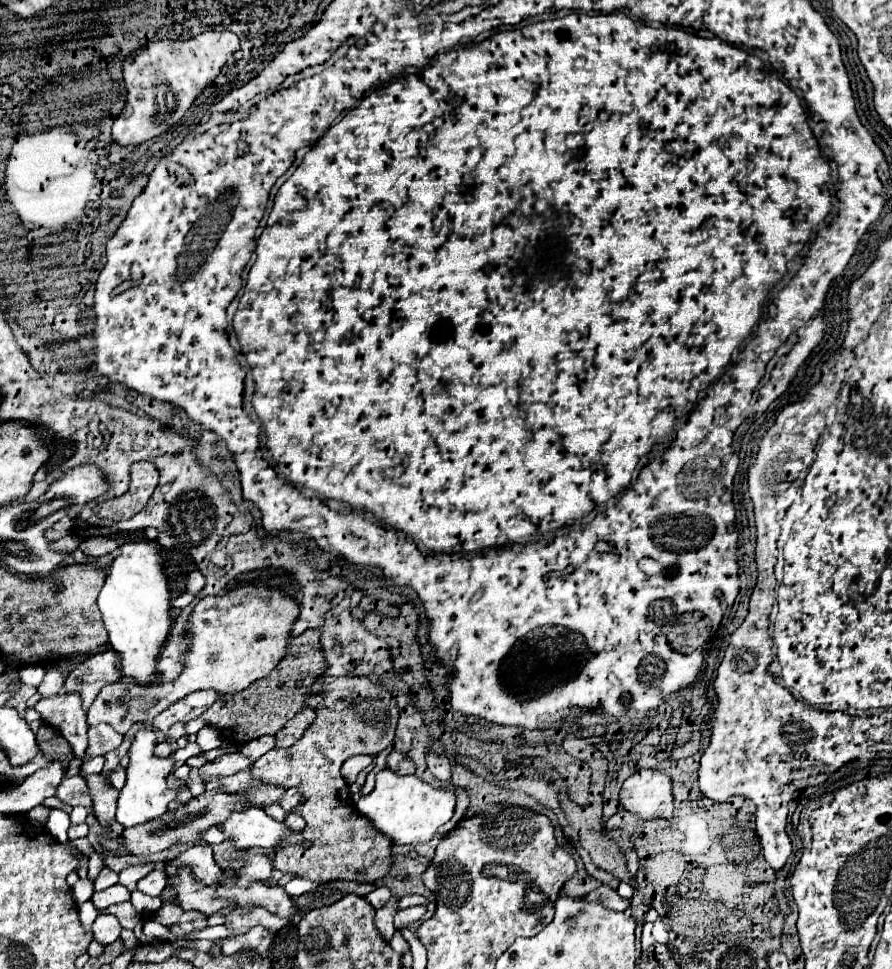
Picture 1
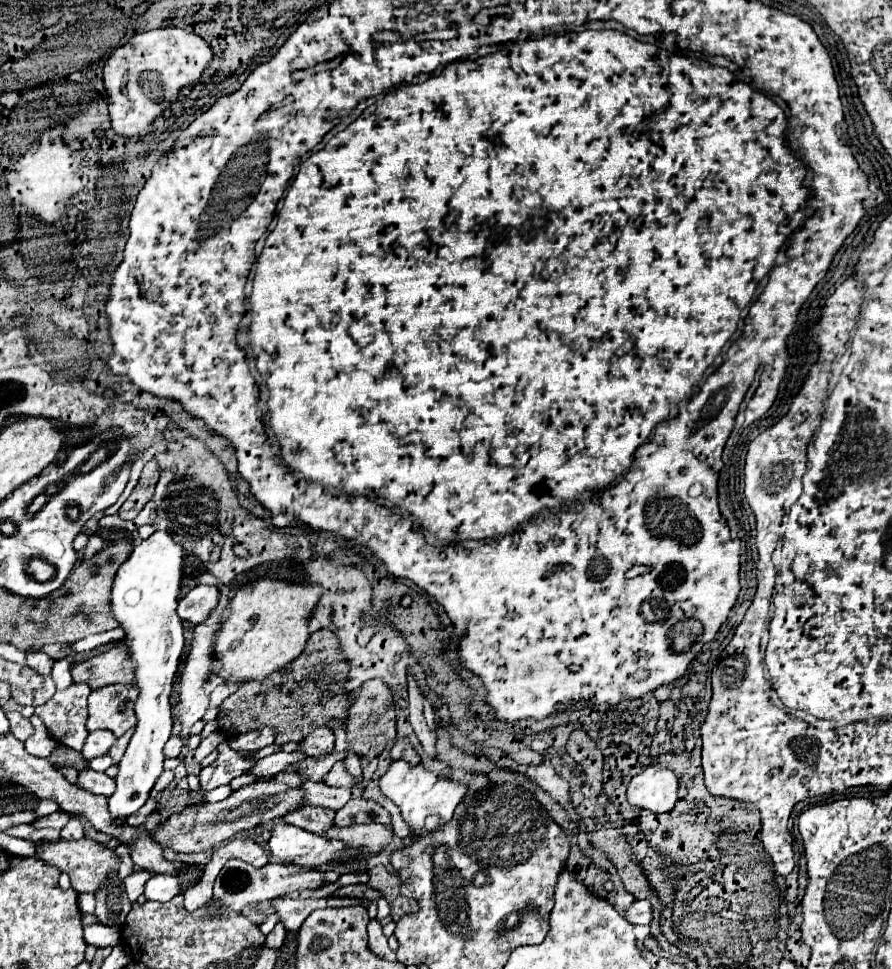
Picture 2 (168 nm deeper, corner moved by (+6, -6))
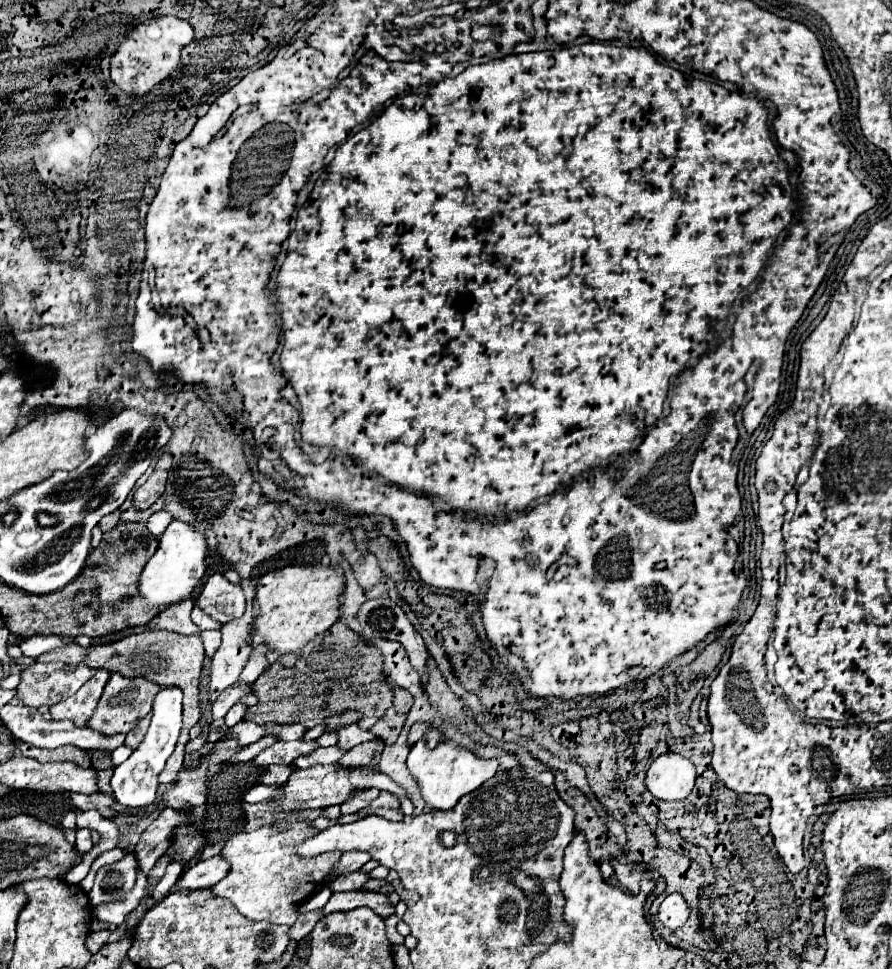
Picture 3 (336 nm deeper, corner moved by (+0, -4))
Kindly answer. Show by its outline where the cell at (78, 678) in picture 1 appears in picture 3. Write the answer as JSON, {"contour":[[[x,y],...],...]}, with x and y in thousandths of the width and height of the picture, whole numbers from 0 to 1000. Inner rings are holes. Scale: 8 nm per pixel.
{"contour":[[[163,650],[154,652],[147,656],[140,656],[131,663],[124,665],[102,665],[98,669],[89,665],[75,665],[59,669],[41,679],[44,683],[73,683],[73,685],[98,685],[100,689],[122,689],[122,693],[133,693],[142,700],[154,700],[160,698],[169,704],[176,704],[180,708],[198,708],[205,712],[205,753],[201,760],[201,766],[196,770],[194,780],[187,784],[185,795],[178,799],[178,807],[192,809],[205,791],[205,780],[207,780],[207,770],[212,766],[212,753],[221,747],[225,739],[223,731],[223,704],[225,704],[225,691],[228,691],[228,681],[230,681],[230,671],[228,671],[228,660],[223,654],[205,656],[196,654],[189,650]]]}

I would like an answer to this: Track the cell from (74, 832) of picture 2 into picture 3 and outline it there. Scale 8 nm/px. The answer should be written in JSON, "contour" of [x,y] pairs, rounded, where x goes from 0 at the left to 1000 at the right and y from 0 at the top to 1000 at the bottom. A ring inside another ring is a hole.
{"contour":[[[89,854],[89,857],[86,857],[86,879],[95,881],[95,879],[100,879],[102,875],[104,875],[104,869],[102,869],[102,861],[100,861],[100,857]]]}

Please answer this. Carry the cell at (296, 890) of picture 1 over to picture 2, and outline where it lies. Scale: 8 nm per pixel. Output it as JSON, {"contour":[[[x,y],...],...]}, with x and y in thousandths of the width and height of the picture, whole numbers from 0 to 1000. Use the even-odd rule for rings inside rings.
{"contour":[[[385,902],[380,904],[378,912],[389,914],[389,912],[409,912],[414,908],[414,902]]]}

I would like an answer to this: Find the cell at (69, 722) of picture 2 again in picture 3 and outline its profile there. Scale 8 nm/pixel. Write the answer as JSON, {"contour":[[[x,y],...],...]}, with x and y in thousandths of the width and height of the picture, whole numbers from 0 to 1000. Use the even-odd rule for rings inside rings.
{"contour":[[[109,691],[107,698],[95,704],[82,718],[77,718],[75,722],[71,724],[64,724],[57,729],[57,739],[59,743],[80,743],[82,747],[86,749],[95,749],[100,739],[104,737],[111,720],[113,720],[113,714],[115,714],[115,708],[120,706],[124,693],[122,691]]]}

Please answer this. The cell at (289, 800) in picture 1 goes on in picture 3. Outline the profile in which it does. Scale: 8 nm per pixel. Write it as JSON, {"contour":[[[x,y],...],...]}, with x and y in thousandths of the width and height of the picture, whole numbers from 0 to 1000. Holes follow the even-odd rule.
{"contour":[[[420,813],[411,815],[411,817],[405,817],[405,819],[398,819],[396,826],[389,826],[385,830],[385,840],[396,840],[396,838],[402,838],[402,836],[411,834],[423,821],[425,821],[425,815],[420,815]]]}

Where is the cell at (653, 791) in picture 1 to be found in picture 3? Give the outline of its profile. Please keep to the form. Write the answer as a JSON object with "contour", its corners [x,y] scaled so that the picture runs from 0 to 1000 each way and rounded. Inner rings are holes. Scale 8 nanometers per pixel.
{"contour":[[[741,778],[725,795],[723,811],[739,826],[768,826],[779,809],[779,791],[761,778]]]}

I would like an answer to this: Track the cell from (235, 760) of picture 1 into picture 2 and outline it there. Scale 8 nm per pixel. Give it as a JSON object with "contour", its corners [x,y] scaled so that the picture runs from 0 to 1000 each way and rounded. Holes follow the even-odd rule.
{"contour":[[[308,776],[308,778],[304,778],[304,780],[297,780],[297,782],[288,784],[288,786],[277,795],[277,799],[286,801],[286,803],[302,803],[302,801],[306,801],[306,799],[313,799],[320,791],[328,788],[328,784],[333,784],[333,782],[335,782],[335,784],[342,782],[342,778]]]}

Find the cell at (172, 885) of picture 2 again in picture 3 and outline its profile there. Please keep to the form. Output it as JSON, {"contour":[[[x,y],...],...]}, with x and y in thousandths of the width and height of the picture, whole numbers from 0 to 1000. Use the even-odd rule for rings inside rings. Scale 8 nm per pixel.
{"contour":[[[239,883],[232,888],[225,888],[216,892],[212,898],[203,902],[198,908],[198,914],[212,916],[212,918],[225,918],[225,916],[237,916],[246,908],[250,908],[257,902],[257,890],[250,883]]]}

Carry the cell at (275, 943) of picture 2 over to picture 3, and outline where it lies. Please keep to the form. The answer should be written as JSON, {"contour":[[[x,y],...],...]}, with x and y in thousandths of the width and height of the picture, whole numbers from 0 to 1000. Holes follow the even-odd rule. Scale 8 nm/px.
{"contour":[[[344,941],[344,943],[337,943],[335,947],[333,947],[333,951],[331,951],[331,956],[326,956],[324,958],[324,968],[326,970],[337,970],[337,968],[342,968],[351,958],[353,958],[353,954],[362,947],[364,943],[362,941]]]}

